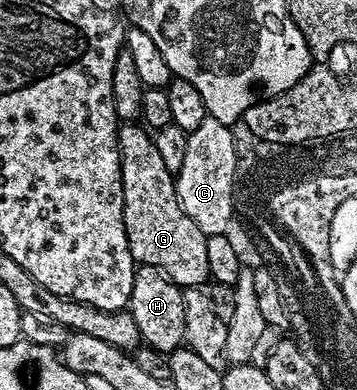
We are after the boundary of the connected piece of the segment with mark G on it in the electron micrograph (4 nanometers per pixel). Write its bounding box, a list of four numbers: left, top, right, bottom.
[119,124,210,288]

